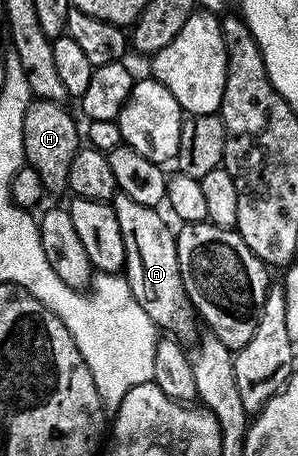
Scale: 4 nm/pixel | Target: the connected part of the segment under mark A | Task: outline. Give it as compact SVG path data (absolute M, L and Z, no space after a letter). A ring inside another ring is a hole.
M114 195L111 206L119 221L119 229L123 233L123 274L131 285L135 301L143 305L147 317L151 317L153 324L162 332L182 341L189 341L189 338L192 340L198 334L199 323L189 299L185 296L185 286L179 273L174 228L171 229L165 224L164 217L160 215L162 212L158 208L139 205L139 201L131 201L131 197L126 195Z

